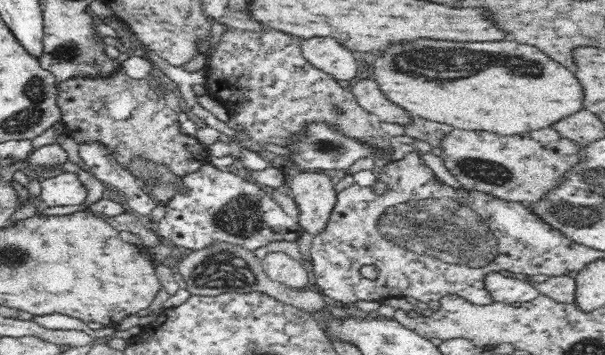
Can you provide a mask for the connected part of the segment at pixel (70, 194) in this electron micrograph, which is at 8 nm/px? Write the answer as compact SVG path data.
M63 172L43 180L40 185L38 205L45 203L47 207L61 207L61 205L65 207L65 205L79 205L85 199L85 187L74 173Z

